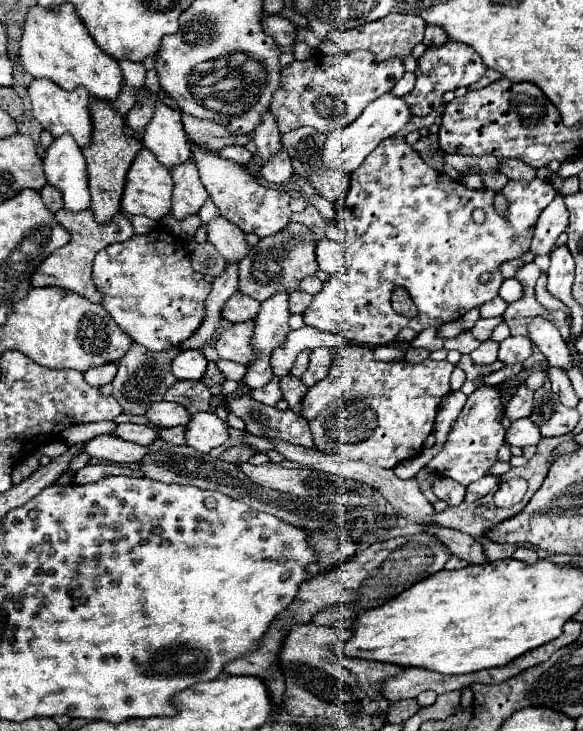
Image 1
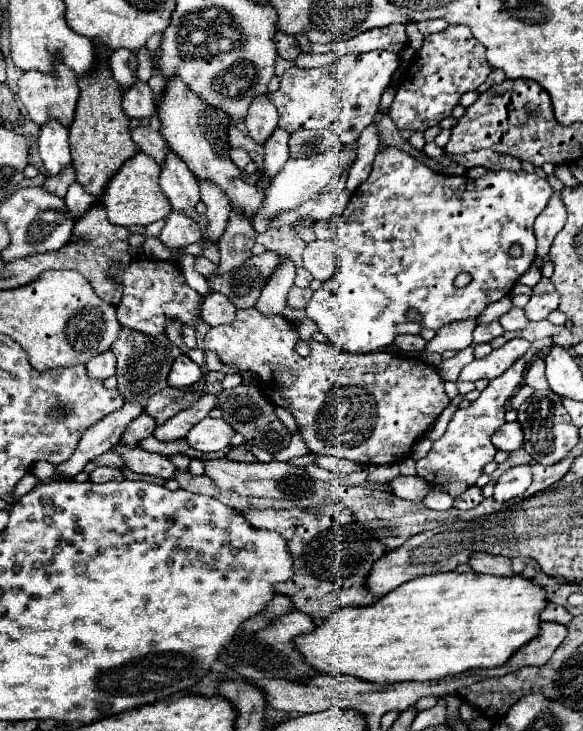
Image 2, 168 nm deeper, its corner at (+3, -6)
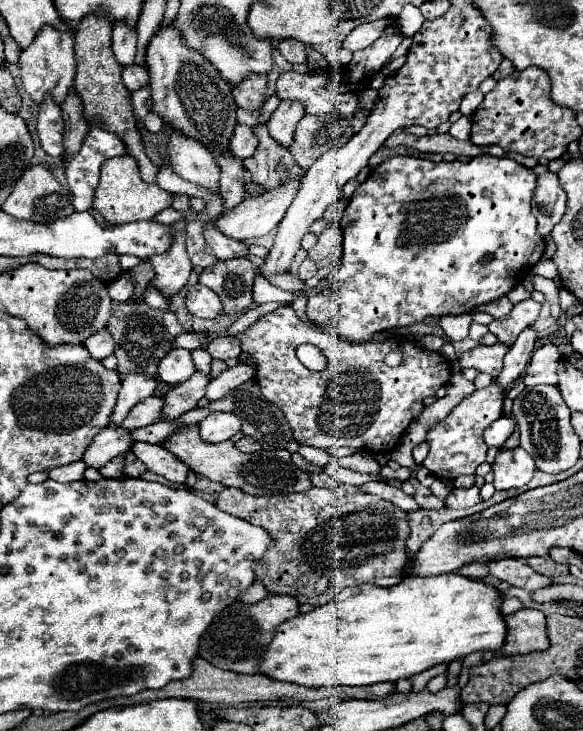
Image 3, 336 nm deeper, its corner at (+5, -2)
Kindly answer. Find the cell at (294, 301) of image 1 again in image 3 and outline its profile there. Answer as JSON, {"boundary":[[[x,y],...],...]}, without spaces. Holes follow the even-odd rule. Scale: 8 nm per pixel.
{"boundary":[[[287,271],[287,273],[279,273],[279,275],[269,275],[267,281],[271,281],[275,287],[285,289],[285,291],[299,291],[299,289],[305,289],[305,283],[303,283],[301,279],[297,279],[295,275],[291,275],[289,271]]]}

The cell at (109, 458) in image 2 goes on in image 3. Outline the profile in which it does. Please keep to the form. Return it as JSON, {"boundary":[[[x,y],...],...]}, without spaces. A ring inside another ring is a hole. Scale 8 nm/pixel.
{"boundary":[[[127,451],[127,457],[125,457],[125,471],[123,471],[123,473],[129,475],[129,477],[141,477],[145,471],[147,471],[147,467],[145,467],[143,463],[139,463],[139,459],[133,457],[131,451]]]}

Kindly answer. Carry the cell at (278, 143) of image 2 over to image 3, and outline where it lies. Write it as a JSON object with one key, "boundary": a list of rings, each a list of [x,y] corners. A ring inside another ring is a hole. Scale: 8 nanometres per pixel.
{"boundary":[[[281,99],[279,107],[271,115],[271,121],[267,123],[271,137],[281,143],[283,147],[289,147],[293,143],[293,131],[301,117],[305,115],[305,105],[299,101]]]}

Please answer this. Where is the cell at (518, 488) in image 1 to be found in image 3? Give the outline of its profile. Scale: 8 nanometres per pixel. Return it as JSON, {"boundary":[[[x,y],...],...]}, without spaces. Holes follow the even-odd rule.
{"boundary":[[[499,449],[495,463],[493,463],[493,475],[495,475],[495,489],[513,489],[523,487],[531,481],[535,471],[533,457],[521,449]]]}

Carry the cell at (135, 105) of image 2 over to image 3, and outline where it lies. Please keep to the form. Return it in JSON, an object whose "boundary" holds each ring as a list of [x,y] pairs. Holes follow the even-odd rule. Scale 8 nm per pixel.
{"boundary":[[[129,65],[129,67],[123,67],[123,83],[127,85],[129,91],[137,91],[141,89],[143,85],[149,83],[149,73],[147,73],[147,67],[145,65]]]}

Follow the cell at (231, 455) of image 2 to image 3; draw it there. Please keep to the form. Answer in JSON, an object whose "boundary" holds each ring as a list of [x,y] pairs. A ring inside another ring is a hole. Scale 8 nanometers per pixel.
{"boundary":[[[243,437],[243,439],[239,439],[237,443],[235,443],[235,447],[239,449],[239,451],[243,451],[243,453],[255,453],[255,451],[259,451],[261,449],[261,445],[259,443],[255,443],[255,439],[251,439],[251,437]]]}

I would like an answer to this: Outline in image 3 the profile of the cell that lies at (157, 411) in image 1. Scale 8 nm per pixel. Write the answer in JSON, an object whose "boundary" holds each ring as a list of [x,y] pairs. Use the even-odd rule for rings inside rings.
{"boundary":[[[107,427],[95,435],[91,445],[83,453],[83,461],[87,467],[101,469],[103,463],[109,463],[113,457],[129,451],[133,445],[129,431],[119,431],[117,427]]]}

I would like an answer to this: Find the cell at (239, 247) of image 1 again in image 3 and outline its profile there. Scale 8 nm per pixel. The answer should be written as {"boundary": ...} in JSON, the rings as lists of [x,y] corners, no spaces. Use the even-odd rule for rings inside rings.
{"boundary":[[[165,127],[165,131],[169,133],[167,151],[171,159],[171,169],[187,181],[195,181],[209,191],[217,191],[219,165],[211,151],[197,139],[191,139],[173,127]]]}

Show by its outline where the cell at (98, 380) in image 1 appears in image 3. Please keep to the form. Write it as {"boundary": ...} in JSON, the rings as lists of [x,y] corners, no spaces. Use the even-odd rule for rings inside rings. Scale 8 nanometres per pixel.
{"boundary":[[[101,329],[101,331],[93,333],[93,335],[85,341],[85,347],[87,347],[87,351],[89,351],[91,357],[95,357],[95,359],[101,361],[101,359],[105,359],[107,355],[113,353],[115,341],[113,341],[113,337],[111,337],[111,333],[109,333],[107,329]]]}

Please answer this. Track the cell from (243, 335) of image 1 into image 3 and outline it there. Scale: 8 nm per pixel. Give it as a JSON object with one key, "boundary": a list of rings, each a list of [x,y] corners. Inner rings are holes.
{"boundary":[[[283,305],[253,323],[247,331],[237,335],[243,343],[243,351],[251,355],[257,365],[257,385],[267,401],[275,403],[287,417],[293,435],[299,445],[311,445],[319,449],[331,449],[339,445],[371,451],[371,453],[389,453],[401,439],[403,431],[409,423],[423,411],[423,399],[435,395],[435,391],[449,383],[451,363],[439,353],[429,351],[417,345],[409,337],[395,337],[383,341],[367,341],[367,343],[351,343],[339,339],[331,325],[317,325],[313,321],[303,321],[295,315],[291,305]],[[301,343],[317,345],[327,365],[323,371],[309,371],[297,359],[295,351]]]}

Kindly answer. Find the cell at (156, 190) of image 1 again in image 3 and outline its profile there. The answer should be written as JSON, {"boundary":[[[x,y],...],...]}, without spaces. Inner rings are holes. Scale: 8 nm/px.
{"boundary":[[[131,155],[111,157],[101,165],[101,179],[93,195],[93,209],[97,209],[107,223],[121,225],[121,223],[153,219],[163,209],[171,207],[171,203],[173,203],[173,193],[161,189],[159,185],[145,183],[139,175],[137,161]]]}

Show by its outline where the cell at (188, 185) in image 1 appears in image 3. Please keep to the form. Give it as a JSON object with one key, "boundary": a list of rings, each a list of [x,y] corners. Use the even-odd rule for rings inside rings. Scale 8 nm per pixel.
{"boundary":[[[173,223],[173,227],[175,231],[179,231],[179,239],[175,239],[175,243],[163,255],[149,259],[155,271],[153,285],[165,299],[175,297],[185,287],[193,269],[185,251],[185,223]]]}

